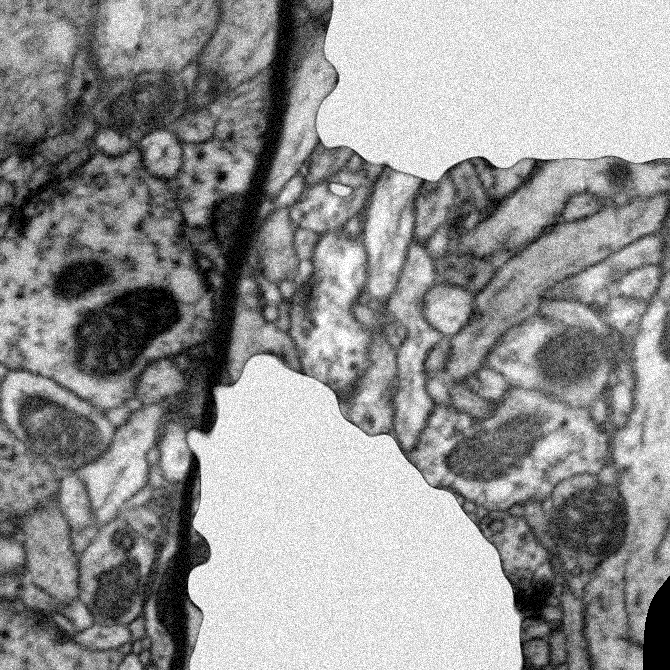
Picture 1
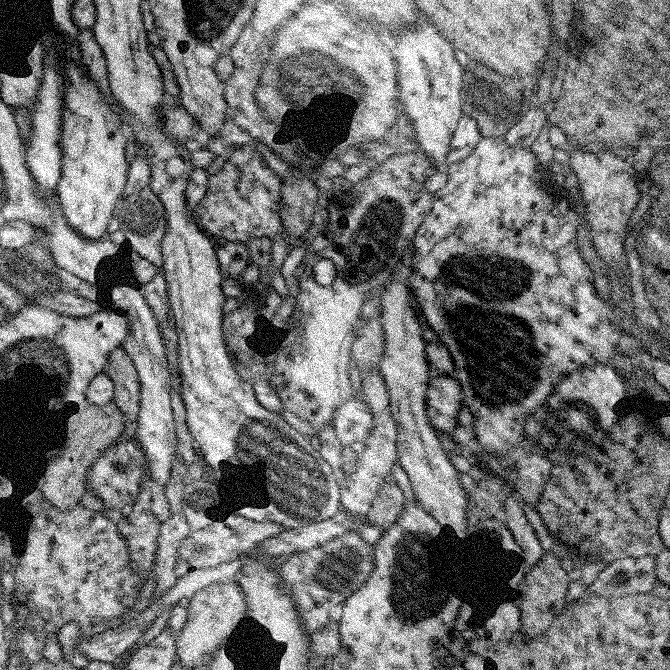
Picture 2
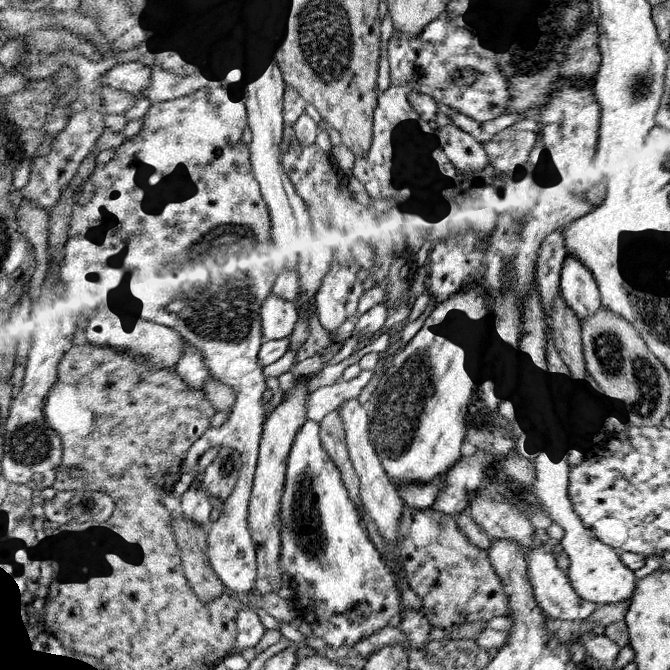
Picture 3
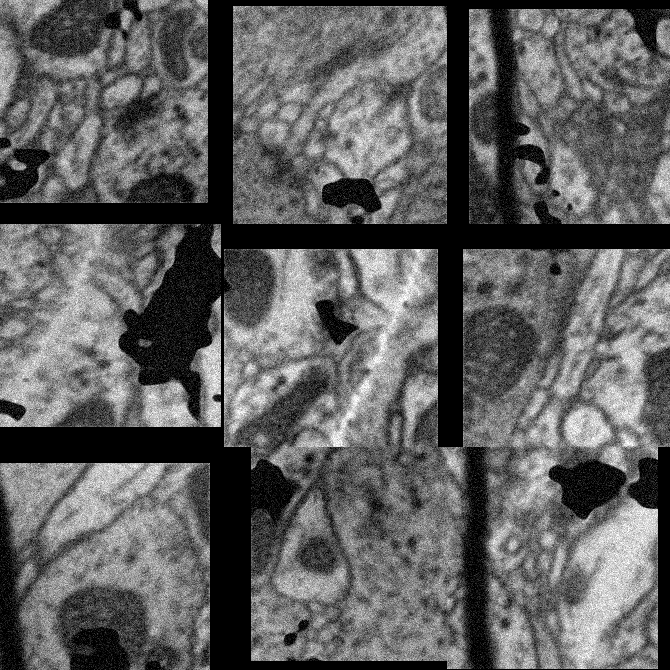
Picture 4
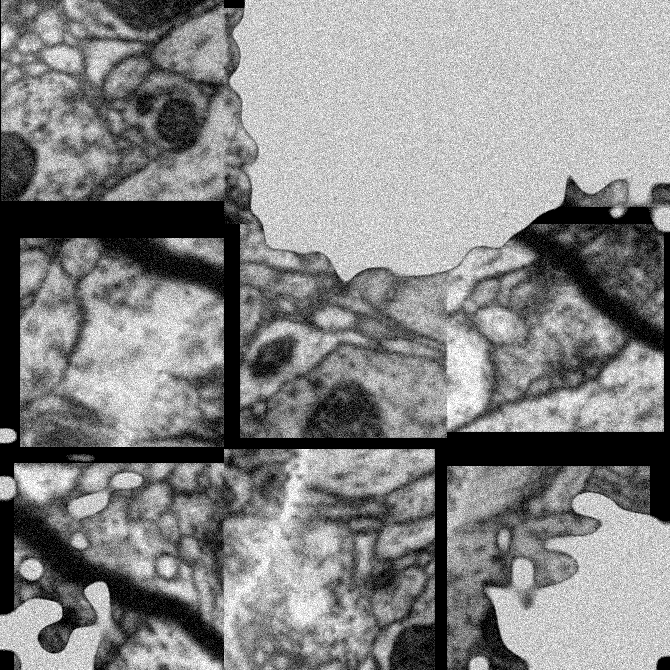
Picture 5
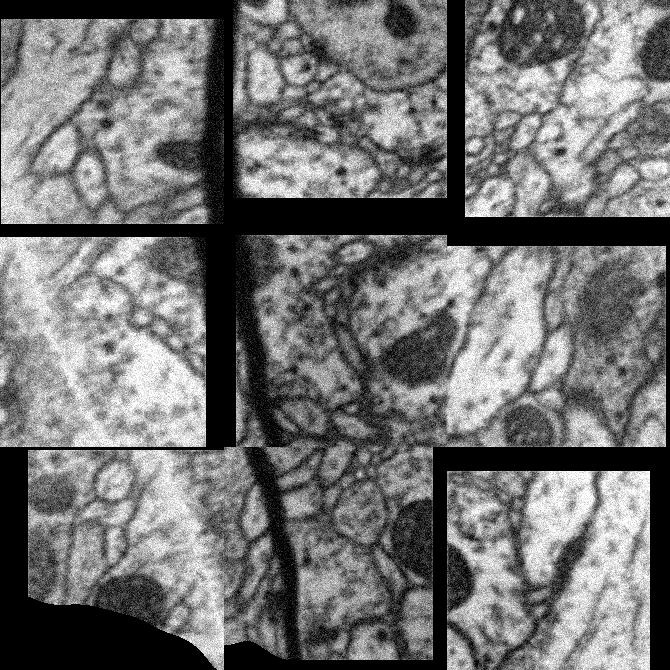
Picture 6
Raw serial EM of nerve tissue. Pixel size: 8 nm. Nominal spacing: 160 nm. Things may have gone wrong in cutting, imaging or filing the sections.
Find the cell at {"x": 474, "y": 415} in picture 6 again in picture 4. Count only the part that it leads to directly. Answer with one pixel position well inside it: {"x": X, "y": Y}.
{"x": 172, "y": 403}

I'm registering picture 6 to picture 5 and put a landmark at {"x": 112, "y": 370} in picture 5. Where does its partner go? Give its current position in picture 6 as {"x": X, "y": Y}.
{"x": 182, "y": 437}

